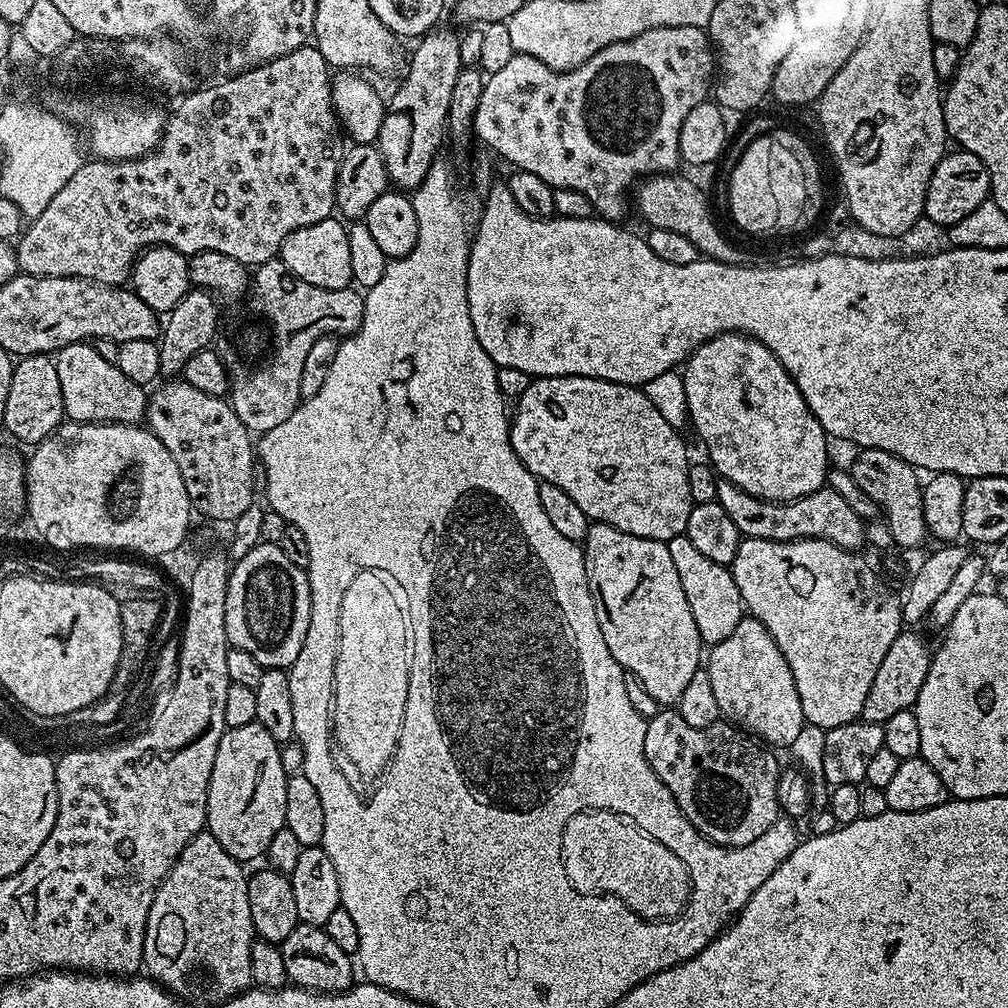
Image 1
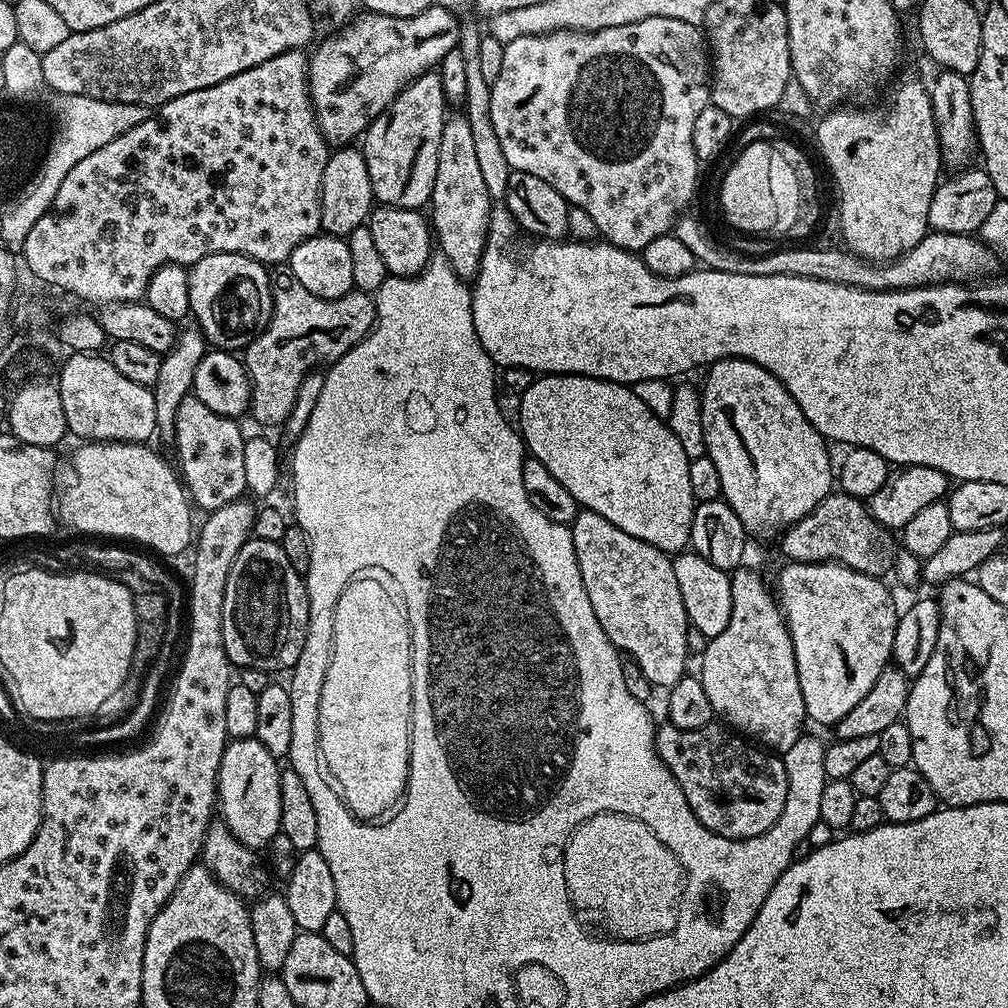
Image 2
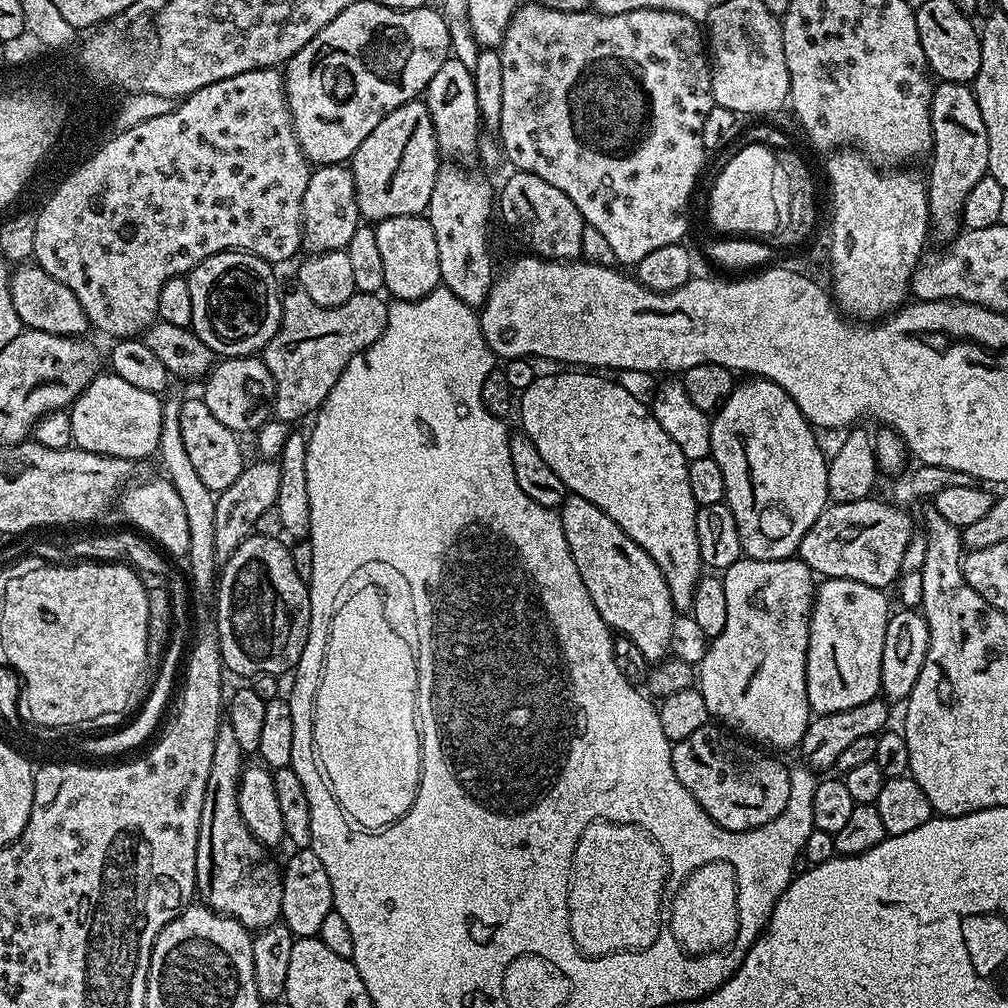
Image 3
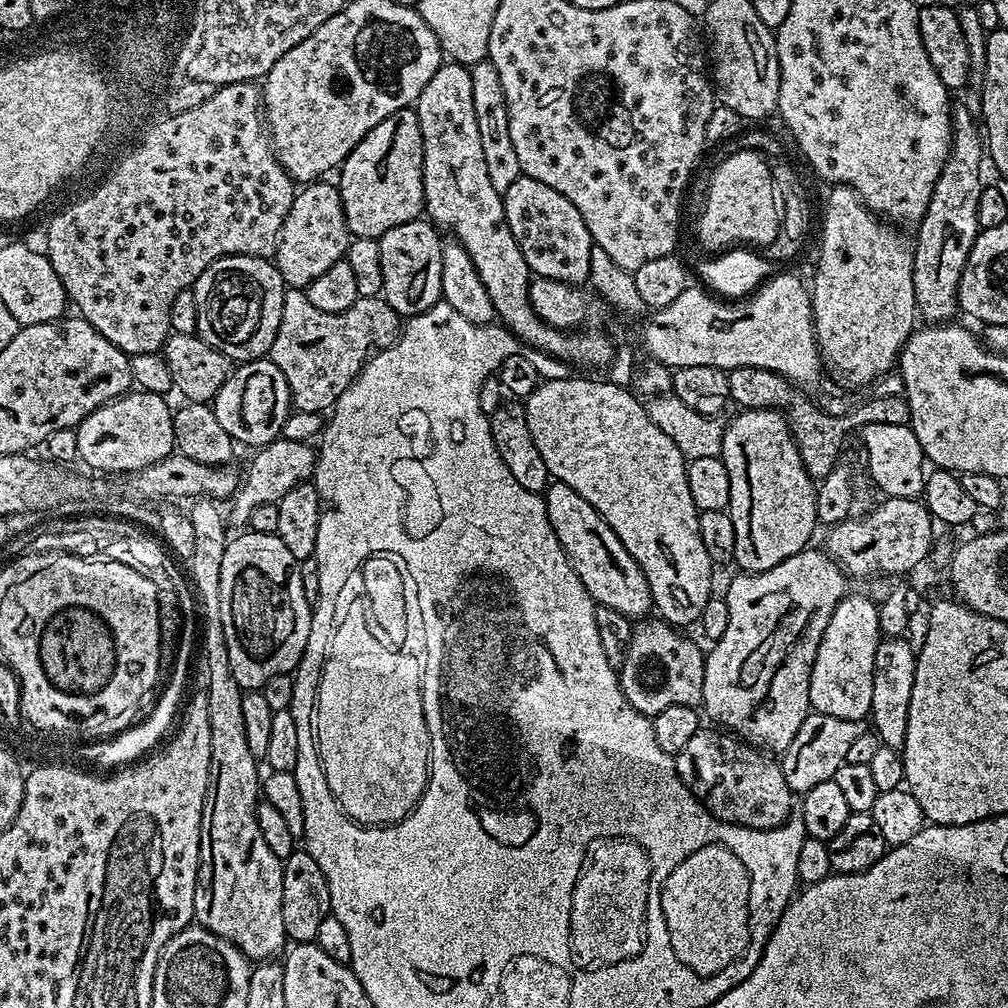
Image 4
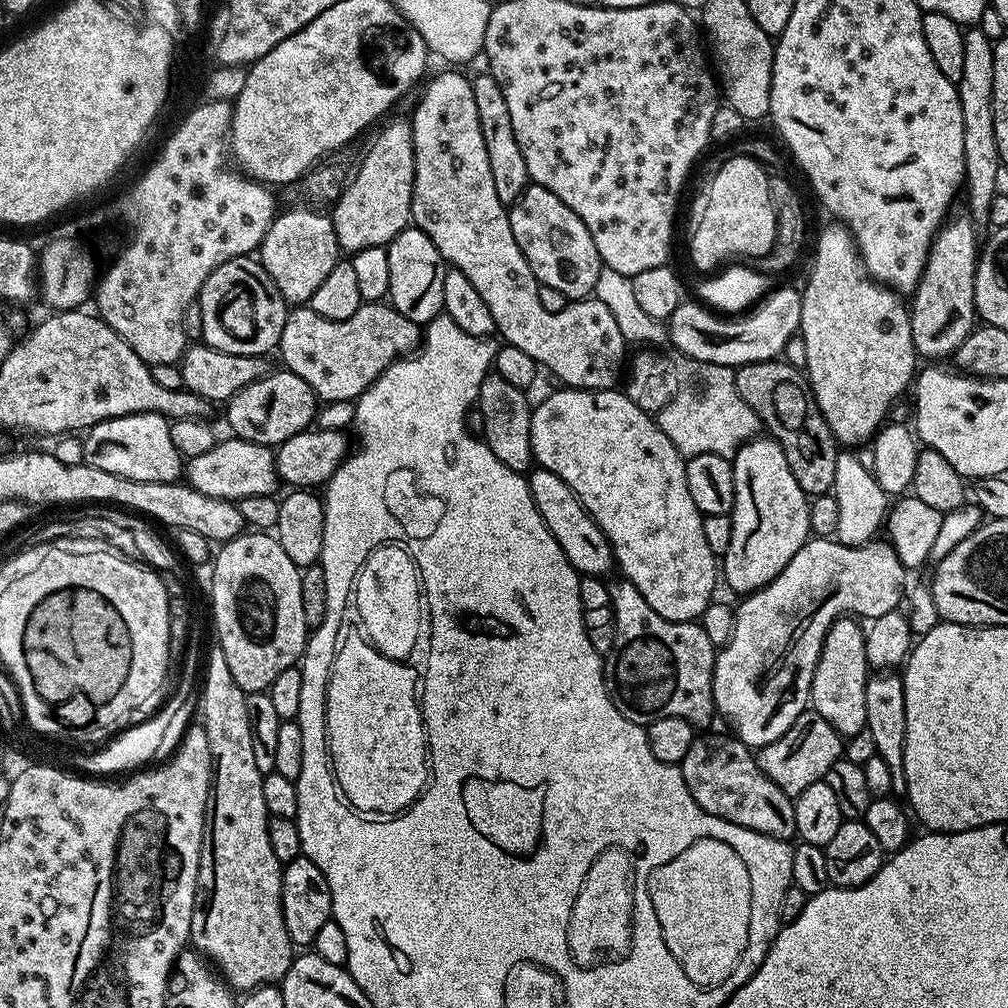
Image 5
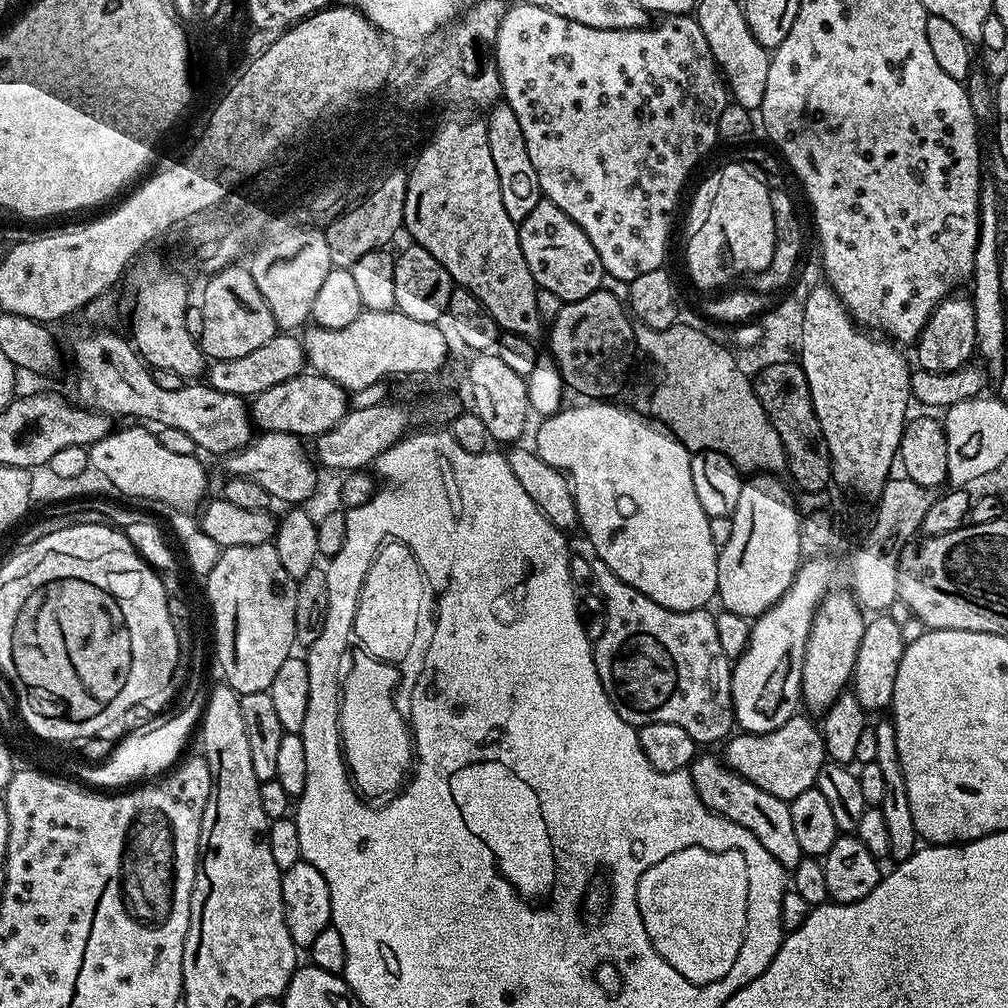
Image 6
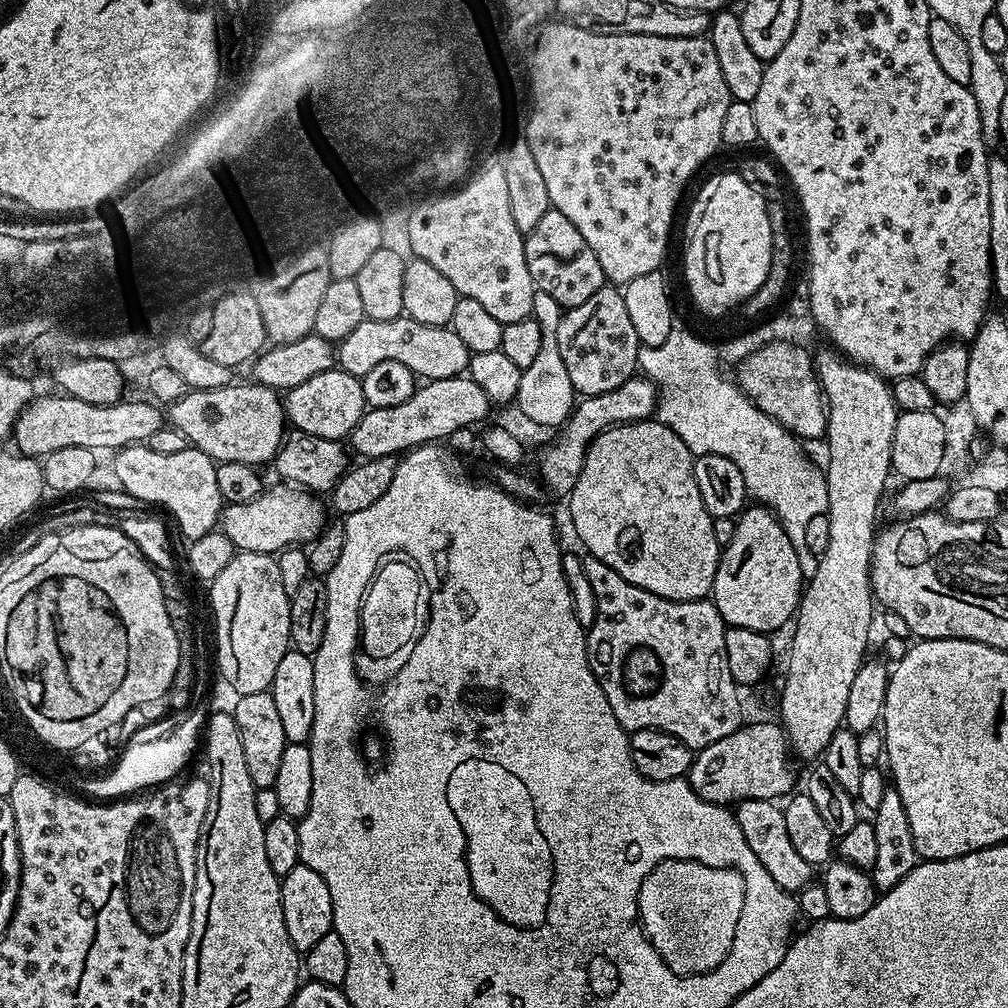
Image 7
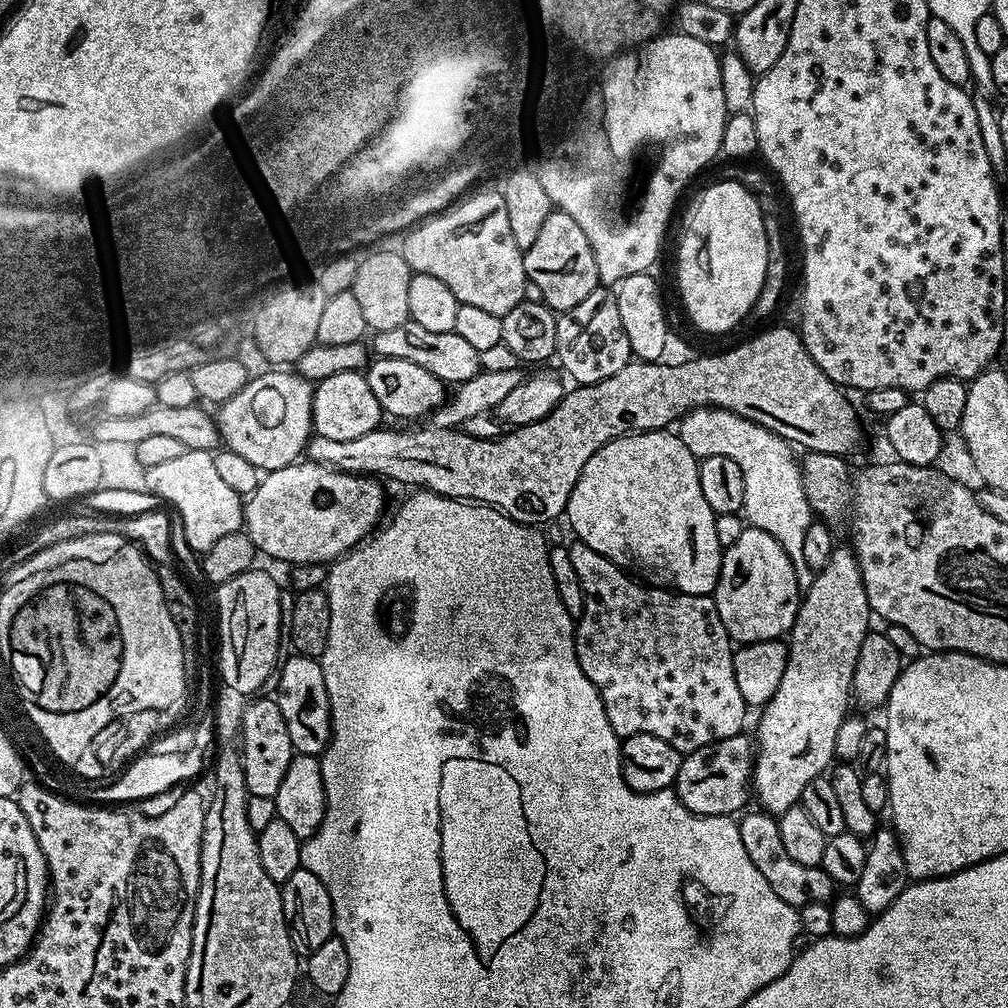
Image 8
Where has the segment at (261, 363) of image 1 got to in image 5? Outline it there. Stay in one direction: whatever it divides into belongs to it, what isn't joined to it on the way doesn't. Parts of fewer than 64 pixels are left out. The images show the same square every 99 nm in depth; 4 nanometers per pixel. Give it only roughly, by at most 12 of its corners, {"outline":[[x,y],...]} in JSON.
{"outline":[[388,302],[296,306],[278,353],[321,401],[355,401],[421,325]]}

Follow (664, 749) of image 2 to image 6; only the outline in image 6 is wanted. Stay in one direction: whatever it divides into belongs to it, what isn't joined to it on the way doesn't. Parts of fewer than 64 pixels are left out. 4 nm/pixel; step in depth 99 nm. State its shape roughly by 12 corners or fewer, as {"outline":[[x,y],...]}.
{"outline":[[719,755],[690,771],[711,812],[750,830],[785,870],[802,853],[789,801]]}

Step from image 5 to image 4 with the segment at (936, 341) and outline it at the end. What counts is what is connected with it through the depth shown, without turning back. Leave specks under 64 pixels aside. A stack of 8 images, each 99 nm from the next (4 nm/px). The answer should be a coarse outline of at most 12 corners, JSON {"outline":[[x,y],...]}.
{"outline":[[962,102],[951,150],[916,226],[917,315],[957,315],[980,231],[986,146]]}

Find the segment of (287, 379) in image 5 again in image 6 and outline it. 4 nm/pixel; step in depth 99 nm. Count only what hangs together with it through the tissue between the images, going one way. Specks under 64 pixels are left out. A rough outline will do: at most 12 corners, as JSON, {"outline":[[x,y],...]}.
{"outline":[[315,374],[250,404],[257,429],[315,438],[338,426],[349,393]]}

